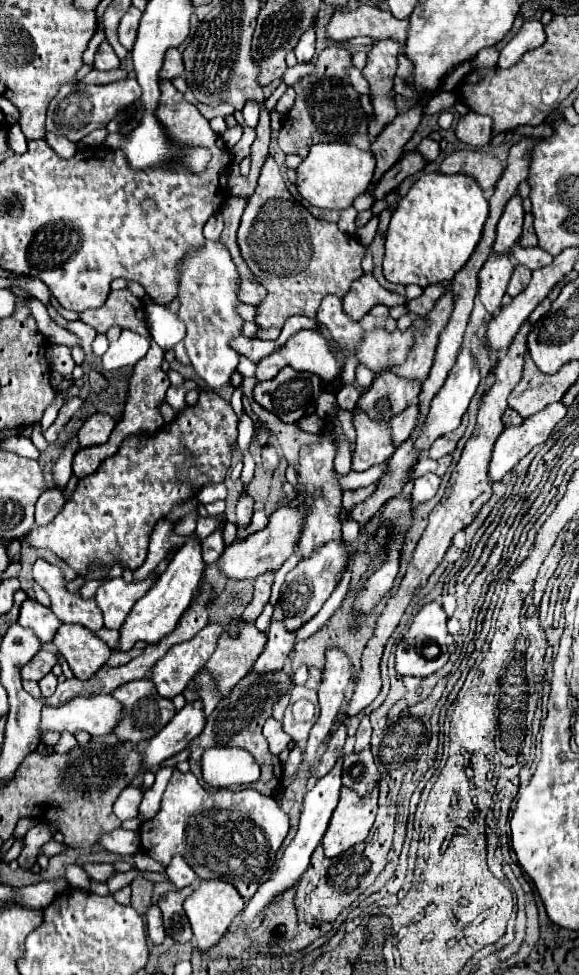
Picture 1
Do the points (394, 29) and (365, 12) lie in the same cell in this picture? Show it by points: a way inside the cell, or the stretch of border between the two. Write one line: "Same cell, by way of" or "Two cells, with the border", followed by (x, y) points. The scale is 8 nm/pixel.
Same cell, by way of (379, 24)

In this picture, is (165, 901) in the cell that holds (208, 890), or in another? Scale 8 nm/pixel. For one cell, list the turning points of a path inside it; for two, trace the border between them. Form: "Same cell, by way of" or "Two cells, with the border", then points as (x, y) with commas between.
Two cells, with the border (193, 942), (193, 932), (183, 903), (187, 897), (193, 894), (195, 885)

